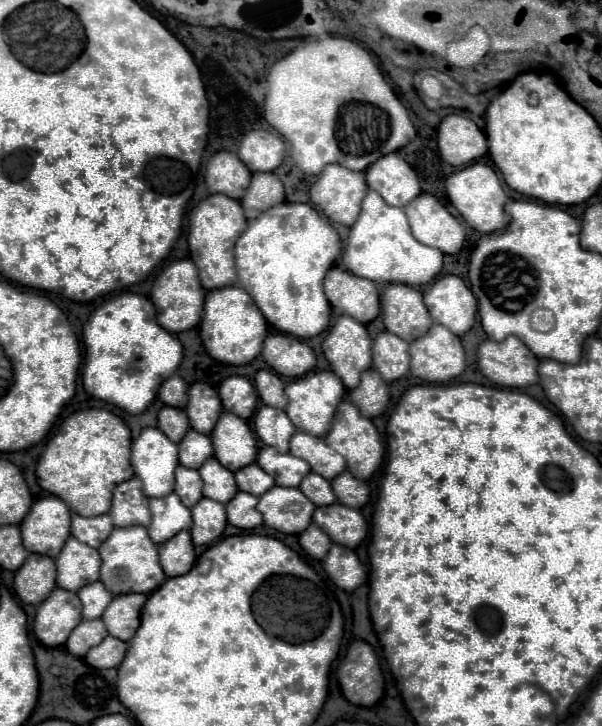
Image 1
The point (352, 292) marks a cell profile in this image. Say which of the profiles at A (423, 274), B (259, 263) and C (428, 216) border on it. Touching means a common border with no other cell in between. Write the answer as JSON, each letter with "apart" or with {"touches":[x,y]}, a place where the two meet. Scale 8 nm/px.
{"A":{"touches":[363,277]},"B":{"touches":[325,293]},"C":"apart"}

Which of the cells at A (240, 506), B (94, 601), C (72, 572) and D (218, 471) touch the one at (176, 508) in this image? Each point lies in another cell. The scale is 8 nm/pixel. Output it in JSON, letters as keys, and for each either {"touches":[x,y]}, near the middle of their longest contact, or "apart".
{"A":"apart","B":"apart","C":"apart","D":"apart"}

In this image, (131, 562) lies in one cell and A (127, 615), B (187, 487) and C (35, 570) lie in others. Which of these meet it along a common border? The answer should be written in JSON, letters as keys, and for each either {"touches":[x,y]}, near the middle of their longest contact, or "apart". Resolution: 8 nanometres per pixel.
{"A":{"touches":[131,592]},"B":"apart","C":"apart"}

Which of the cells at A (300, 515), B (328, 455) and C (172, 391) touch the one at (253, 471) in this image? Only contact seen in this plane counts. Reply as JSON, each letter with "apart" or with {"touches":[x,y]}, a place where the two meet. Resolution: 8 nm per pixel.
{"A":{"touches":[267,490]},"B":"apart","C":"apart"}

